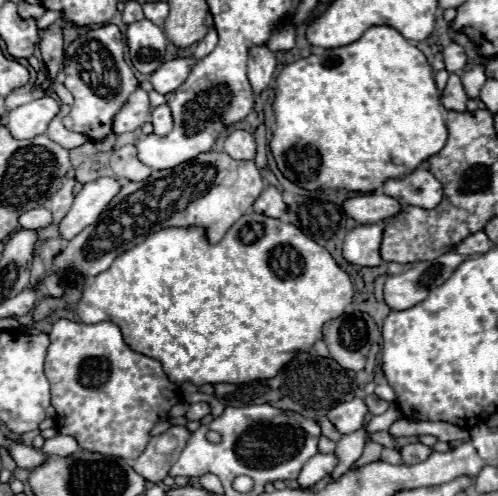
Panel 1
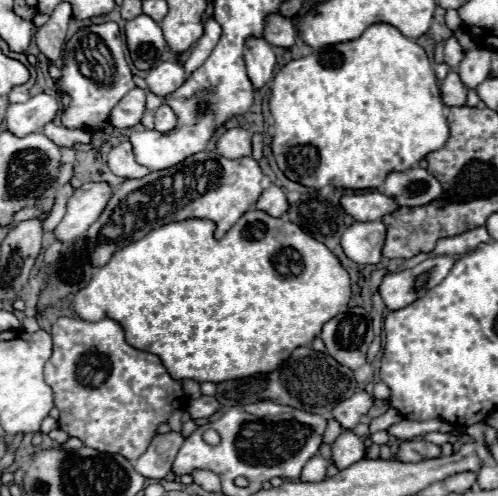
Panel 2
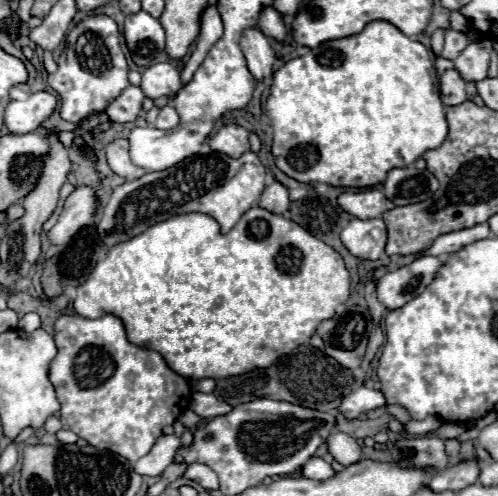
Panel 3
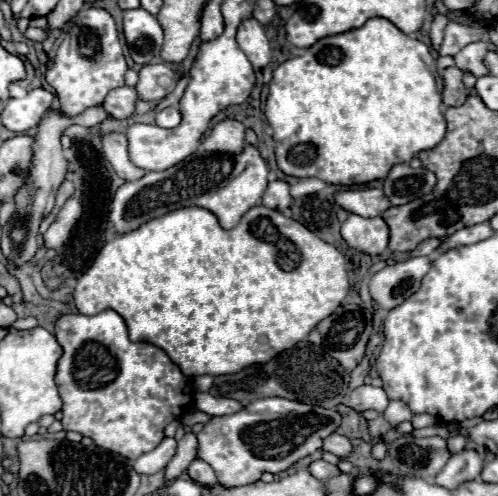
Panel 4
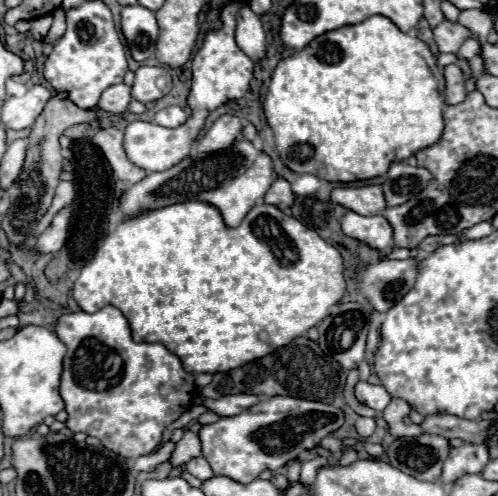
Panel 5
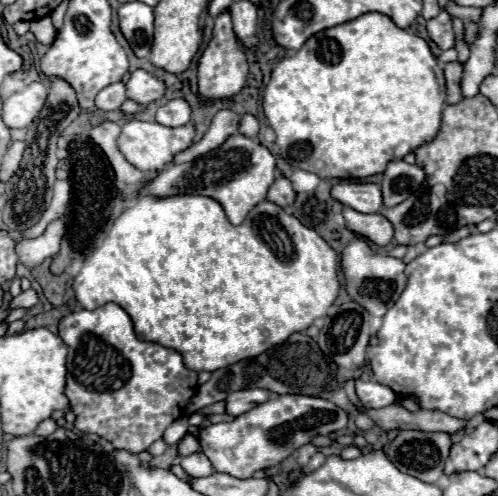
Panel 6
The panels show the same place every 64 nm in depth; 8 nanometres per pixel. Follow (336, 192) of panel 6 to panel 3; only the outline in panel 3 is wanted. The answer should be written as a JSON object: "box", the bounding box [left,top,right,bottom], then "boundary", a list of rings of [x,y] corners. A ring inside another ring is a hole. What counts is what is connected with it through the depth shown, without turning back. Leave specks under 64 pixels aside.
{"box":[338,188,394,220],"boundary":[[[370,188],[370,190],[360,190],[360,192],[344,192],[338,196],[338,204],[342,206],[344,212],[348,212],[350,216],[360,218],[360,220],[378,218],[384,212],[394,208],[392,200],[388,200],[380,188]]]}

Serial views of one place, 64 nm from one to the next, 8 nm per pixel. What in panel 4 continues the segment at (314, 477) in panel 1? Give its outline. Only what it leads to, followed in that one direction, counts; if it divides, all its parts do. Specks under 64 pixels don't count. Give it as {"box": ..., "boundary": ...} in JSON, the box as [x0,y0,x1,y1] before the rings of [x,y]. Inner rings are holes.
{"box":[308,460,338,480],"boundary":[[[314,460],[314,462],[308,464],[308,470],[310,470],[312,476],[316,476],[318,480],[328,480],[328,476],[332,476],[338,468],[332,466],[332,464],[328,464],[328,462],[324,462],[324,460]]]}

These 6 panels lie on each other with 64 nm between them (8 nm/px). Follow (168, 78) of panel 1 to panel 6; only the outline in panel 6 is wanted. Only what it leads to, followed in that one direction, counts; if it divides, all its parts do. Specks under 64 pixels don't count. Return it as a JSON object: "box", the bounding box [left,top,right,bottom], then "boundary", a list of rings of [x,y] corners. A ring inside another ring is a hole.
{"box":[126,70,166,104],"boundary":[[[146,70],[132,72],[130,80],[126,82],[126,88],[128,88],[128,92],[126,92],[128,98],[138,104],[150,104],[150,102],[162,98],[166,92],[166,84]]]}

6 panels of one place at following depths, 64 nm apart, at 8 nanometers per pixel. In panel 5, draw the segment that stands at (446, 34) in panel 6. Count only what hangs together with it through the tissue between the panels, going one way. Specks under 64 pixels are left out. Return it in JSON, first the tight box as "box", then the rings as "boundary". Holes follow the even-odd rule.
{"box":[434,20,478,54],"boundary":[[[444,20],[438,28],[434,28],[434,40],[440,48],[442,54],[446,52],[458,52],[460,46],[468,40],[468,38],[478,38],[472,30],[468,30],[466,26],[458,24],[458,22],[450,22],[450,20]]]}

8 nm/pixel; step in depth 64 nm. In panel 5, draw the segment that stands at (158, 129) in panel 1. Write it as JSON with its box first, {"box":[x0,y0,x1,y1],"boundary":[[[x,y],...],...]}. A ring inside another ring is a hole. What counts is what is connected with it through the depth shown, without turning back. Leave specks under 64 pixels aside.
{"box":[156,106,188,128],"boundary":[[[168,106],[168,108],[156,112],[156,124],[164,126],[164,128],[176,128],[176,126],[184,124],[186,118],[188,118],[188,114],[180,106]]]}

